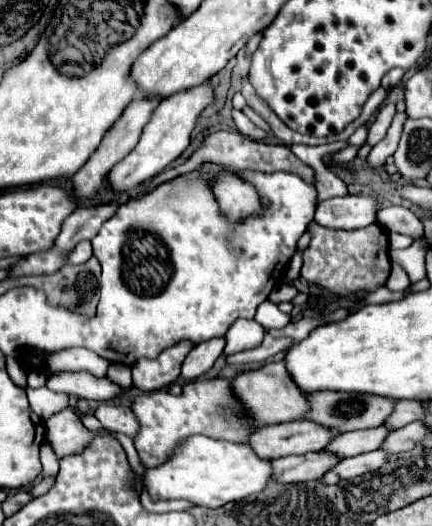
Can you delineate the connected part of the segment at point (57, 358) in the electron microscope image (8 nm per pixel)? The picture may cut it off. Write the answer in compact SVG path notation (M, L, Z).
M87 349L55 351L47 361L47 373L55 371L89 371L95 377L105 377L111 363Z

